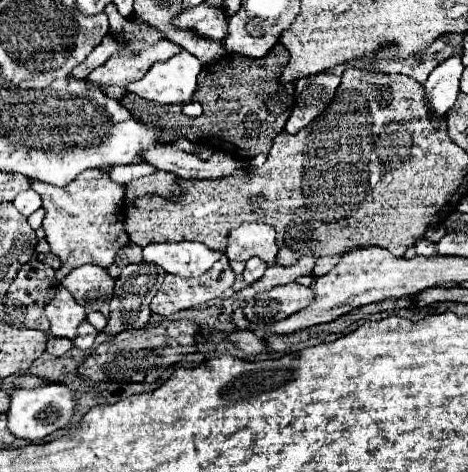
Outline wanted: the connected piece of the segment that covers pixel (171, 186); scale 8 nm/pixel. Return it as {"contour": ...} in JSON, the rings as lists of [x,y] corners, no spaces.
{"contour":[[[155,172],[151,176],[143,176],[139,180],[133,180],[125,186],[125,198],[127,200],[133,200],[135,196],[139,194],[159,194],[159,196],[165,196],[165,198],[171,198],[175,196],[179,190],[177,190],[177,176],[171,174],[171,172]]]}

